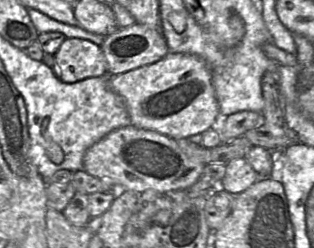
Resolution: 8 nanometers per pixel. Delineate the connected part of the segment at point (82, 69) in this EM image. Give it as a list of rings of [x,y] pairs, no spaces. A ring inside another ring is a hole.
[[[66,37],[54,58],[56,75],[64,83],[108,74],[101,47],[85,39]]]

